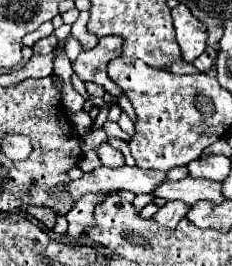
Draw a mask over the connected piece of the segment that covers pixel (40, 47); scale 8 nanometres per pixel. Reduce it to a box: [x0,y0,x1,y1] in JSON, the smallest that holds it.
[33,34,59,54]

